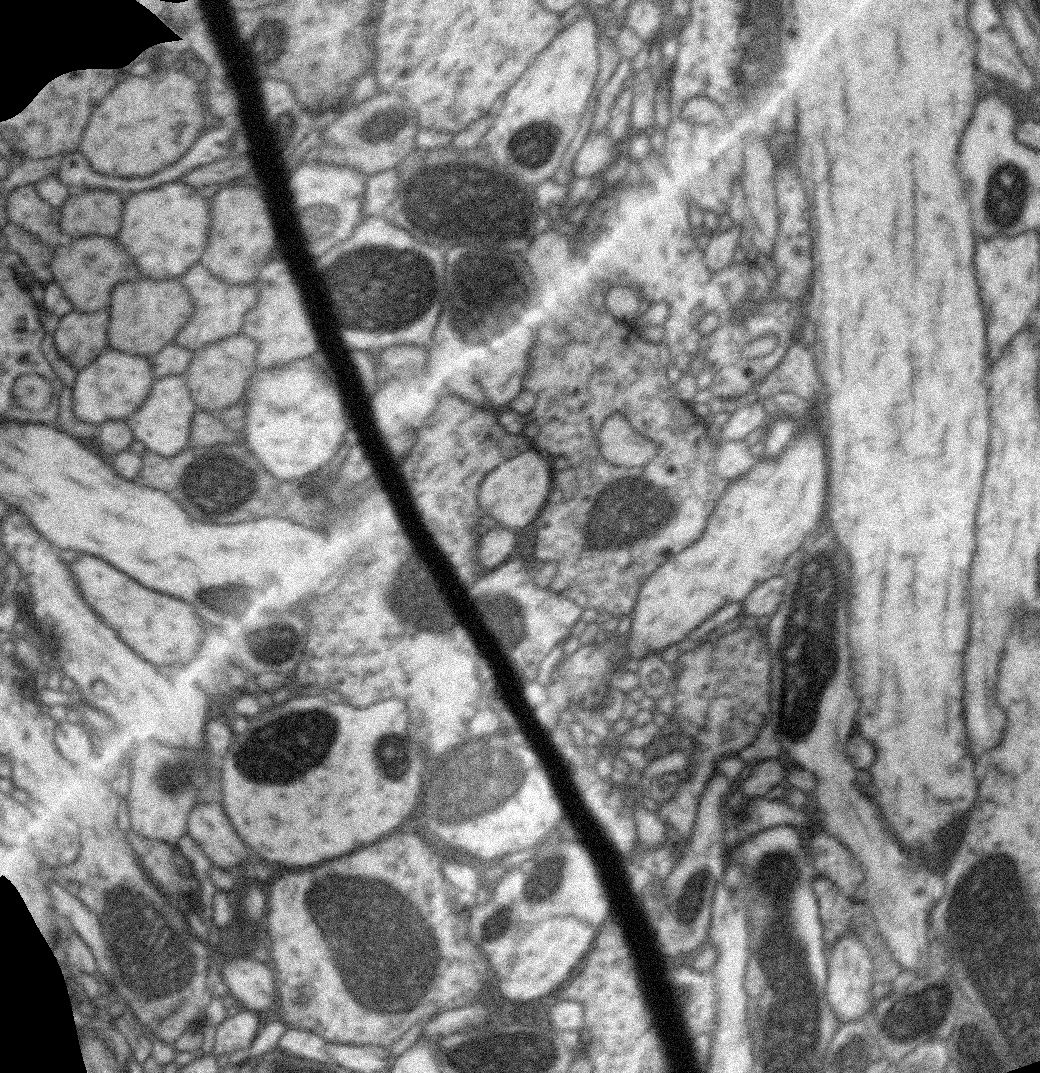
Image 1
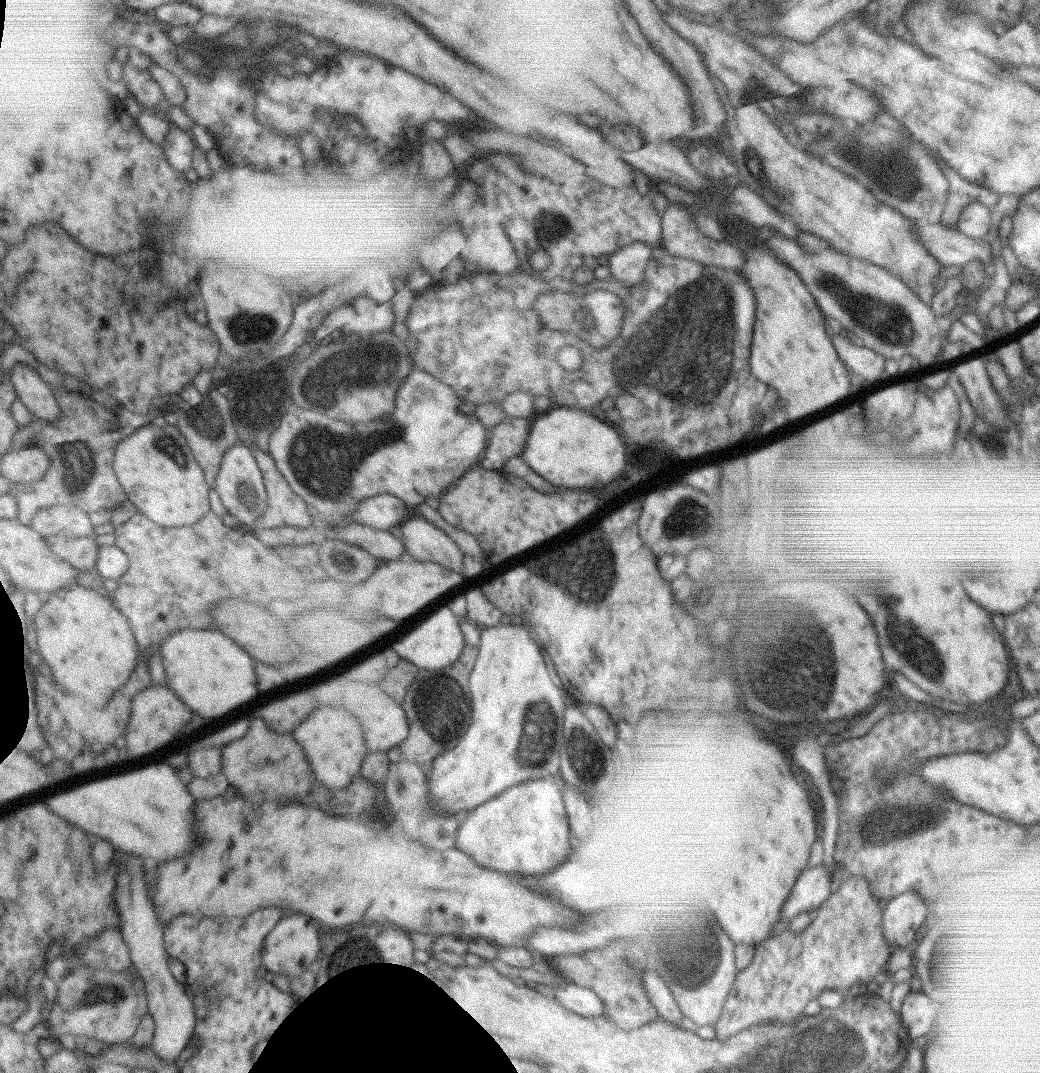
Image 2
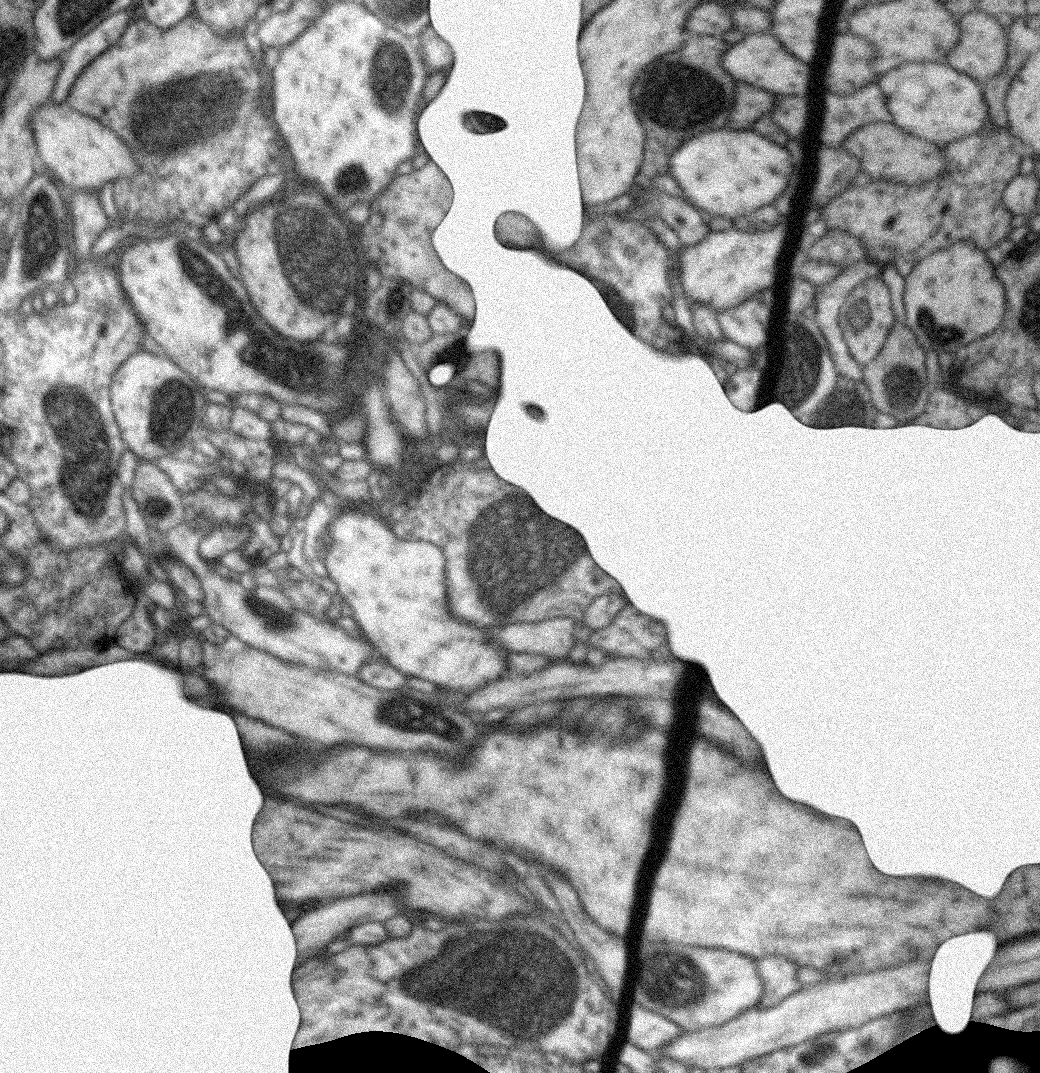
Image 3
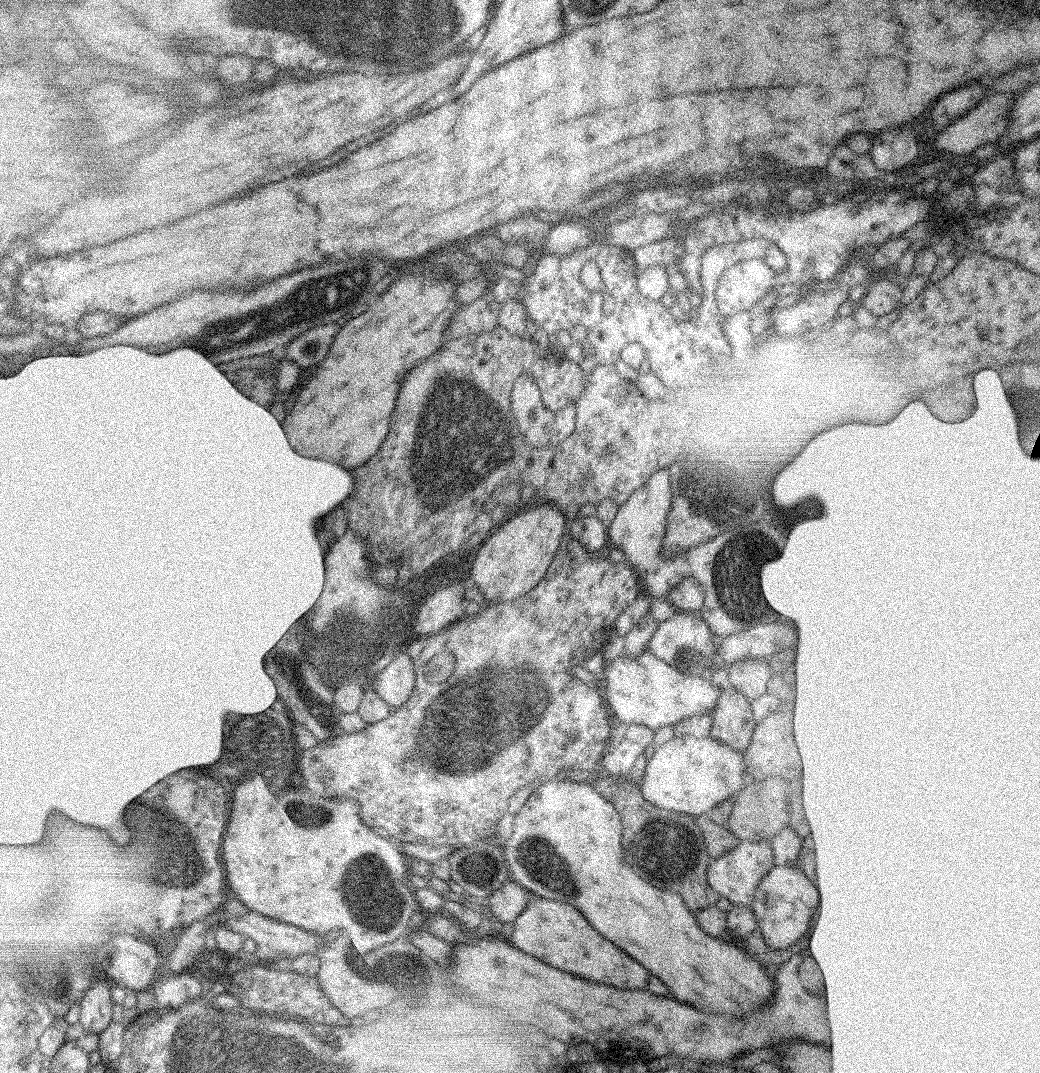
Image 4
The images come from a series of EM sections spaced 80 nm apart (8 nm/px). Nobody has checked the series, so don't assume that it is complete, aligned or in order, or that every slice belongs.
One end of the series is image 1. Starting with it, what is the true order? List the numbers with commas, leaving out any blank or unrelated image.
1, 4, 3, 2

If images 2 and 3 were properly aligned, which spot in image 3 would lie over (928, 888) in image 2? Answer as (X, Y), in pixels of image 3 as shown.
(141, 38)

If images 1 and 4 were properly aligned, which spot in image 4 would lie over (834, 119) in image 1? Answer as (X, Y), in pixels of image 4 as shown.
(724, 134)

